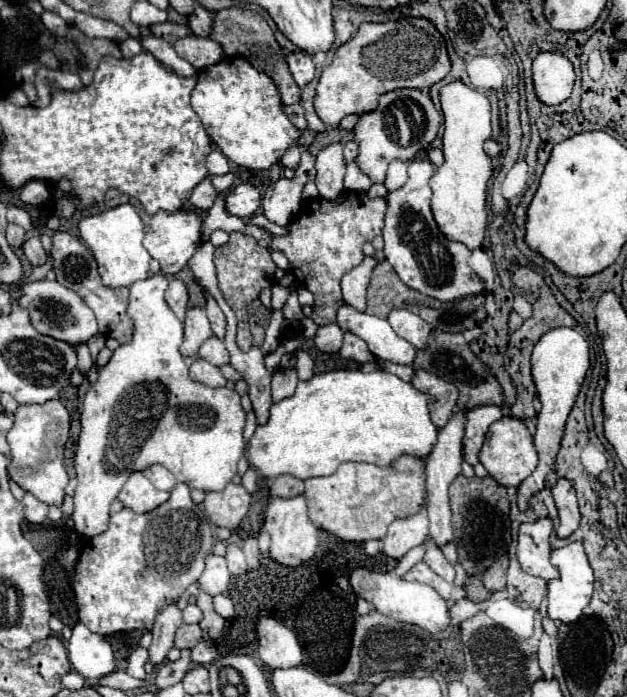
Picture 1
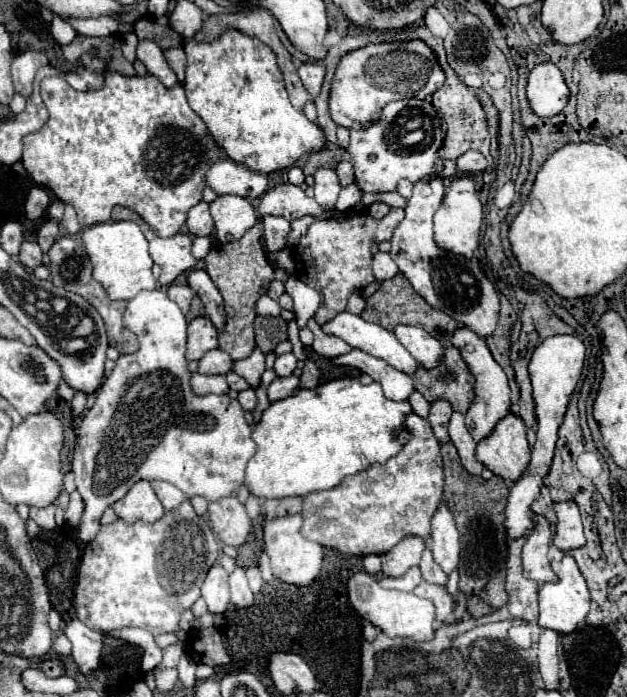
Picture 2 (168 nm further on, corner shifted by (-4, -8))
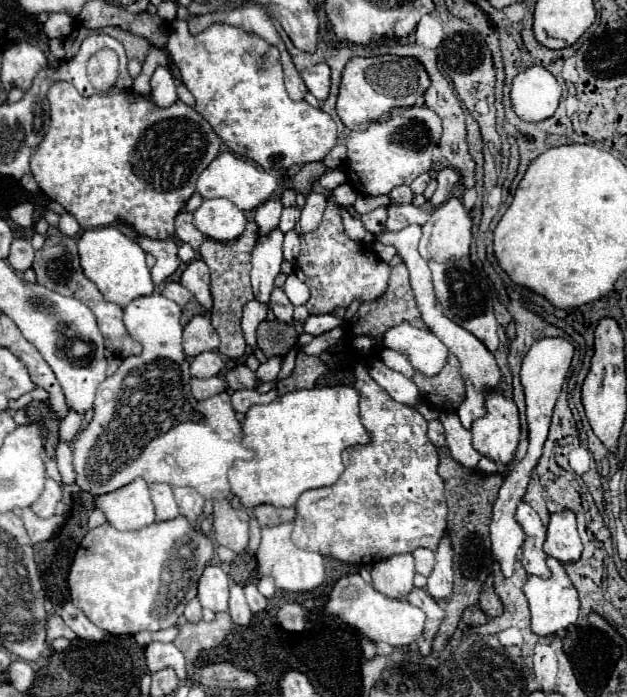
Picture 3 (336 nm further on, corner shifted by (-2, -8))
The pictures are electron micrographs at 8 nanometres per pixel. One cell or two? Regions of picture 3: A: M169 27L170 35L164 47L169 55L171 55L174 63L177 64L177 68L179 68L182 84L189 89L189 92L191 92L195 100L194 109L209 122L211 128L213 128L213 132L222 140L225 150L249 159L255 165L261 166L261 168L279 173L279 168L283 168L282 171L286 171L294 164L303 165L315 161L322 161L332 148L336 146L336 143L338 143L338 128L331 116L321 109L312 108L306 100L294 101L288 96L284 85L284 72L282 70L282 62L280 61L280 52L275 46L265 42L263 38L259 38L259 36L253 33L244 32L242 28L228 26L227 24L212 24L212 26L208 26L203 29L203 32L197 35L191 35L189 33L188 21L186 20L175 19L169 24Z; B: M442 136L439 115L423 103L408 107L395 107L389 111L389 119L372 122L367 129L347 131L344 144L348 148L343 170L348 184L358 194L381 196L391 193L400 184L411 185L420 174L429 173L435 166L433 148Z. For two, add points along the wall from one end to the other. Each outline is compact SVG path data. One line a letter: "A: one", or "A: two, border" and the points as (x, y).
A: one
B: one

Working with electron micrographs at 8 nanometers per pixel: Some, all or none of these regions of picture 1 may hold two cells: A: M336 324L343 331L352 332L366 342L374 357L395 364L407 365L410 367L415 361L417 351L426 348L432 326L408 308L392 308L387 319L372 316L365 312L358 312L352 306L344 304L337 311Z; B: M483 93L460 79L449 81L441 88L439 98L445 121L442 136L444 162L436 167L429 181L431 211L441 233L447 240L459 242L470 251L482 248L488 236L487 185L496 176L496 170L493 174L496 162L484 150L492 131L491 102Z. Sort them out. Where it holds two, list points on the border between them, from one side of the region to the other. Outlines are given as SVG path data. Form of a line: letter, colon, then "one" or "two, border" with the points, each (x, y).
A: two, border (387, 319), (390, 327), (418, 350)
B: one

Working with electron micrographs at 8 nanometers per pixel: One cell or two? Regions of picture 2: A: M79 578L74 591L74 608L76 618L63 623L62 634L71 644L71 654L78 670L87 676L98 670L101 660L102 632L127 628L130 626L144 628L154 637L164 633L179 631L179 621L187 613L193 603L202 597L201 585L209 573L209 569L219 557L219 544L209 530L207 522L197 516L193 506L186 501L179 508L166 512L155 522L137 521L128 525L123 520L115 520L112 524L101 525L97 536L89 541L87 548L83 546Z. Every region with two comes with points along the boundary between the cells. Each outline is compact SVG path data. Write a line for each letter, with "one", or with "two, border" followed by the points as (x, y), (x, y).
A: two, border (76, 618), (89, 627), (101, 633)

